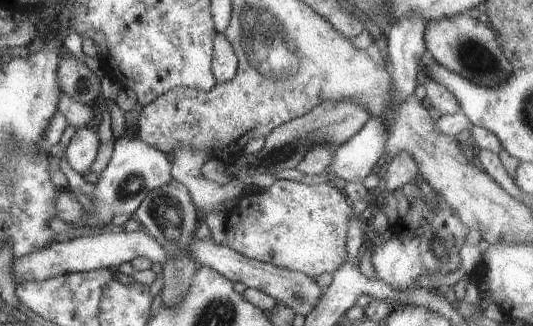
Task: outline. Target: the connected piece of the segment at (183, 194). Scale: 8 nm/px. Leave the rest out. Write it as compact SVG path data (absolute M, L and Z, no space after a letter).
M173 179L170 183L151 191L132 217L144 225L145 231L159 241L167 253L161 272L164 285L162 293L159 294L162 297L162 305L174 308L181 296L189 290L193 276L201 268L201 265L195 262L189 254L189 246L195 239L200 225L201 216L198 209L187 187Z

